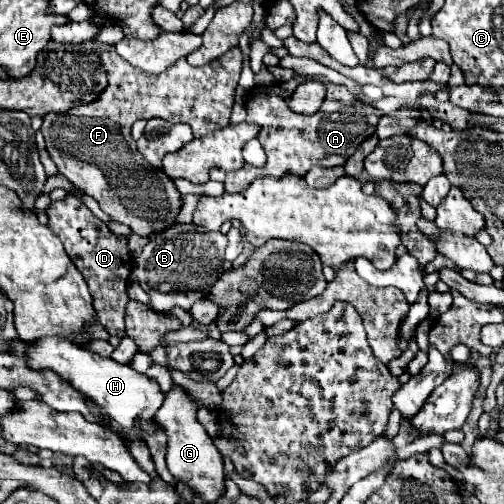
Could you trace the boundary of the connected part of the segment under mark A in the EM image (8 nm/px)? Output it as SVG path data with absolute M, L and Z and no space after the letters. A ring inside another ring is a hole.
M294 82L288 84L288 90L284 92L284 98L280 98L276 92L266 92L266 94L252 94L246 102L248 122L260 124L260 134L258 140L262 148L266 150L268 162L262 168L254 166L244 166L242 170L234 172L234 178L226 178L224 186L226 192L236 192L244 190L252 178L260 176L274 176L280 178L286 172L296 172L304 174L306 166L310 168L312 164L332 168L332 166L342 166L354 152L356 148L364 142L364 138L370 138L376 132L378 120L384 116L384 112L378 112L374 106L358 106L358 104L324 104L320 112L312 116L296 114L288 110L286 102L290 98L290 92L294 90Z

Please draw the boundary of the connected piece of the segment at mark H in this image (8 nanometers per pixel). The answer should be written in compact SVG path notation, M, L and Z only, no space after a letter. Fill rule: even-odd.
M42 338L40 342L34 342L34 344L12 342L12 348L18 354L28 352L26 354L28 366L32 366L34 370L50 368L62 380L68 380L72 388L90 396L104 410L104 414L110 420L114 420L118 426L122 426L124 430L132 430L136 426L136 420L140 430L144 430L146 434L154 434L162 430L162 426L154 420L154 414L162 406L166 394L160 390L154 378L148 378L146 374L132 370L130 366L118 364L112 358L100 358L98 354L84 350L76 346L74 342L68 342L66 338Z

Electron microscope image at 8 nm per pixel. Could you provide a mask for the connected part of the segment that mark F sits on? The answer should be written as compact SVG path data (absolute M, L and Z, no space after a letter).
M232 48L228 54L200 68L190 66L182 58L162 74L142 72L124 62L114 50L102 52L100 58L108 72L108 88L100 98L92 104L76 106L68 114L46 114L40 130L46 140L46 150L62 176L98 200L100 208L112 220L130 226L138 236L150 238L176 224L182 198L164 172L152 170L136 154L130 128L138 118L150 120L150 112L172 112L172 122L188 124L196 138L228 126L242 70L242 52L240 48Z

